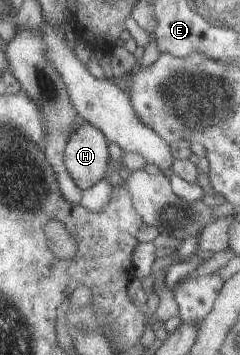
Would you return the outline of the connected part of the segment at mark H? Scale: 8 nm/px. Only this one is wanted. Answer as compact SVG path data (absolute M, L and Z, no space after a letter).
M81 122L66 140L62 165L81 190L92 187L104 178L108 169L106 138L89 123Z

